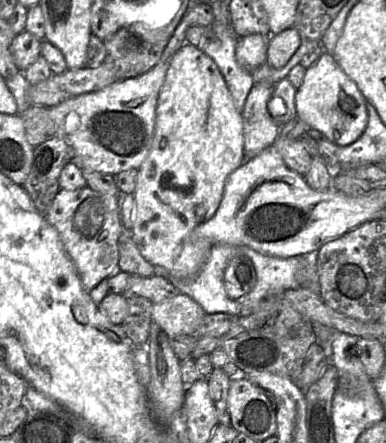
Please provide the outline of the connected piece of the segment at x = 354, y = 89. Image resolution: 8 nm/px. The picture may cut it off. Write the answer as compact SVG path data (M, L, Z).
M324 51L319 59L306 68L302 85L296 90L297 118L309 127L323 133L329 141L339 146L347 146L354 143L363 133L367 121L367 101L361 94L356 83L343 71L334 57Z

